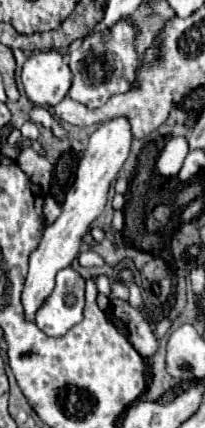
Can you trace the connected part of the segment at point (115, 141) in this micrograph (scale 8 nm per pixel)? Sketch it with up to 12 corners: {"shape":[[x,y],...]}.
{"shape":[[131,125],[89,137],[63,211],[29,257],[27,321],[79,255],[129,155]]}

